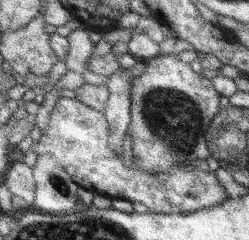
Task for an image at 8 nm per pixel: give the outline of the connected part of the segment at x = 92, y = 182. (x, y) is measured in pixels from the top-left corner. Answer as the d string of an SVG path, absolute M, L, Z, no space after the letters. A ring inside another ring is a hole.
M62 96L57 99L48 117L46 129L41 139L33 144L29 151L38 157L51 156L57 165L65 169L71 179L87 191L122 198L132 203L143 203L151 213L182 213L199 211L221 205L228 199L223 185L214 172L205 172L193 166L173 166L167 172L149 172L141 169L139 162L133 158L131 167L126 167L122 154L118 155L109 142L109 122L103 112L91 109L75 98Z

